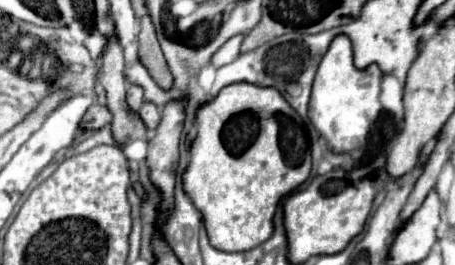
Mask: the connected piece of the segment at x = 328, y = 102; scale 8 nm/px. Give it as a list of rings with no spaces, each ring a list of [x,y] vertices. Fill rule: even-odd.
[[[337,34],[323,56],[313,90],[309,100],[309,118],[319,134],[323,134],[333,152],[353,152],[367,142],[367,134],[381,112],[379,102],[379,84],[381,84],[379,66],[367,66],[367,70],[359,70],[353,64],[351,40],[347,34]]]

